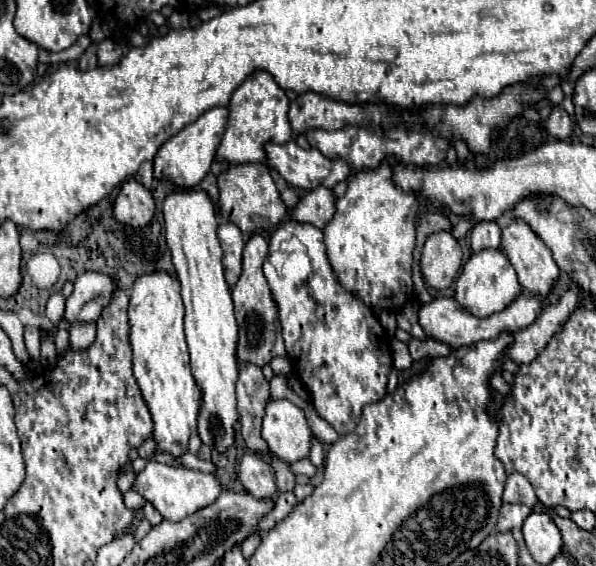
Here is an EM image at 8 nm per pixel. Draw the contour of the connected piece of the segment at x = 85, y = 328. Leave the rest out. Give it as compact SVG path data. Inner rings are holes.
M73 323L71 325L71 335L69 335L69 343L73 349L85 349L93 343L95 339L95 323Z

